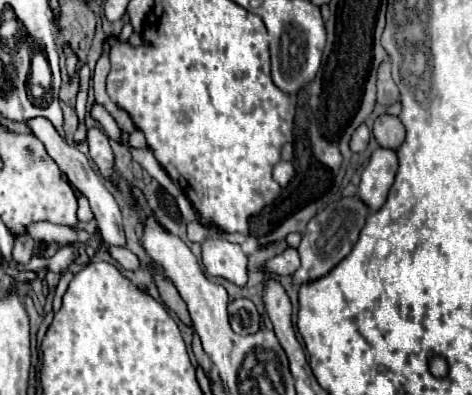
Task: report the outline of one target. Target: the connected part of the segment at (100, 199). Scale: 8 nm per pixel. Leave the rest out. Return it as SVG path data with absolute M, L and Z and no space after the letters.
M35 118L35 120L29 120L27 126L29 126L29 128L33 130L33 134L43 142L47 154L57 162L61 174L69 180L69 184L71 184L75 190L79 190L79 192L89 200L91 210L93 210L93 214L95 214L95 222L97 222L97 226L99 226L99 232L101 232L103 240L105 240L107 244L111 244L111 246L125 246L125 232L123 232L123 224L121 224L121 210L119 210L119 206L117 206L113 194L105 188L103 180L99 180L99 176L97 176L95 170L91 168L89 158L87 158L79 148L69 146L69 144L59 136L59 132L57 132L55 128L51 128L51 122L49 122L49 120L45 120L45 118Z

